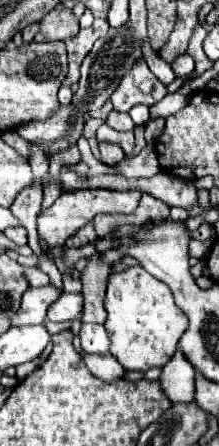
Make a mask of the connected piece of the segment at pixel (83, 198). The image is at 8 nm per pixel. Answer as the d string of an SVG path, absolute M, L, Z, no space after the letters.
M81 189L61 193L61 197L51 207L47 207L45 211L41 211L37 215L37 231L39 231L39 237L45 241L45 245L49 249L63 247L65 241L73 233L77 233L83 225L87 225L99 213L117 214L117 211L119 211L121 214L129 214L133 212L137 208L141 196L141 192L137 190L124 192L110 189Z

